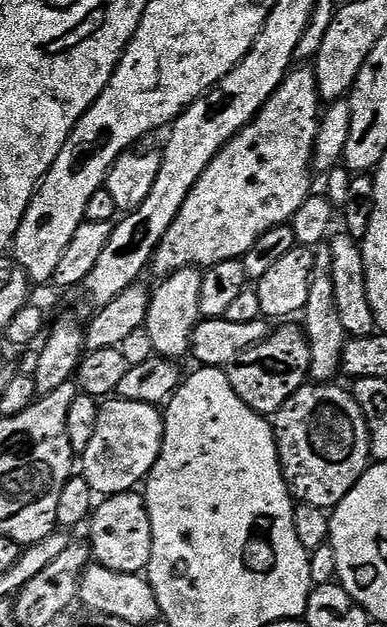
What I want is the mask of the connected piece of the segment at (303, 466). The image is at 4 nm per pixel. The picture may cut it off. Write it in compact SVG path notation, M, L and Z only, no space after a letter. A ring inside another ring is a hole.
M306 384L300 386L293 393L291 400L287 400L287 404L283 404L283 408L277 411L272 419L271 425L274 434L277 436L277 454L281 458L281 471L285 474L285 483L289 485L290 491L298 503L305 503L311 506L317 506L326 512L332 511L333 507L340 504L343 496L347 496L347 492L351 492L351 488L355 488L357 481L365 475L365 471L371 465L371 451L369 448L369 429L367 428L367 420L363 416L363 408L359 408L359 404L353 399L352 393L348 389L345 390L338 384Z

